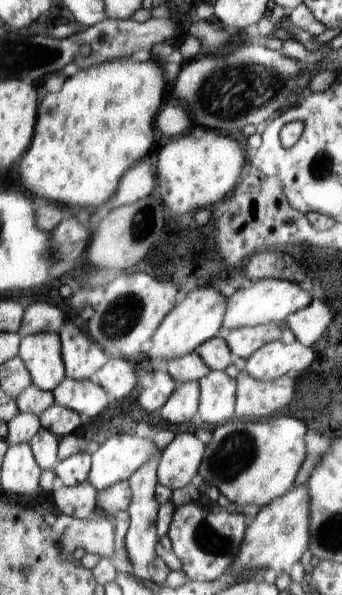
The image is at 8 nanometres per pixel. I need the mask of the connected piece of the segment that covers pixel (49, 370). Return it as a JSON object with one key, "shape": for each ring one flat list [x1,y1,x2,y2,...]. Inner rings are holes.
{"shape":[[60,333,23,337,20,355,27,362,35,385,42,390,55,391,68,378]]}

